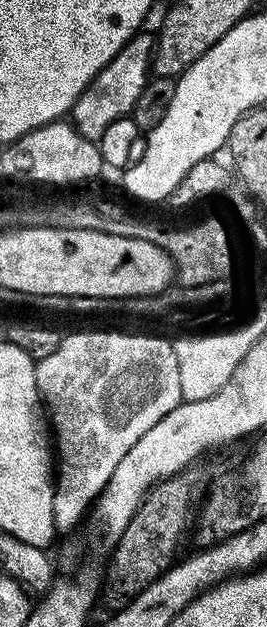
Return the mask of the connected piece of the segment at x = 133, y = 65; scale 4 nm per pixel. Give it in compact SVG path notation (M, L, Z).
M139 32L135 34L124 48L120 48L117 56L98 73L84 88L84 92L76 100L74 109L68 118L80 136L84 136L95 144L100 140L104 128L112 124L112 120L129 118L136 108L136 100L140 100L140 92L144 92L146 83L152 77L152 63L156 53L156 38L153 33Z

